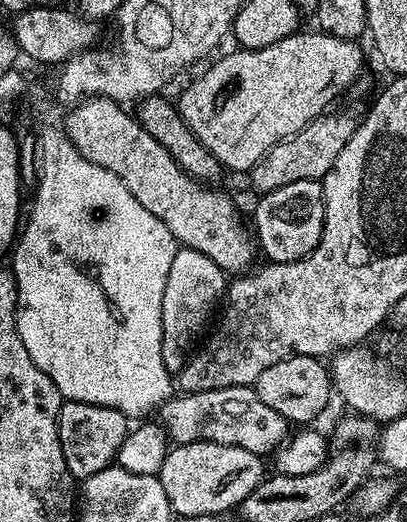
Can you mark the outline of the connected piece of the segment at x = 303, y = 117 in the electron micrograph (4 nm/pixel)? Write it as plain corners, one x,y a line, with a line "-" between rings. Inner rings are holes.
300,29
283,41
273,41
263,49
234,49
223,55
212,67
207,67
177,99
179,115
189,129
205,147
223,165
228,172
250,172
261,157
273,145
290,139
293,133
305,129
309,121
324,114
332,106
331,102
354,81
363,67
363,51
354,39
333,37
322,29
306,31

